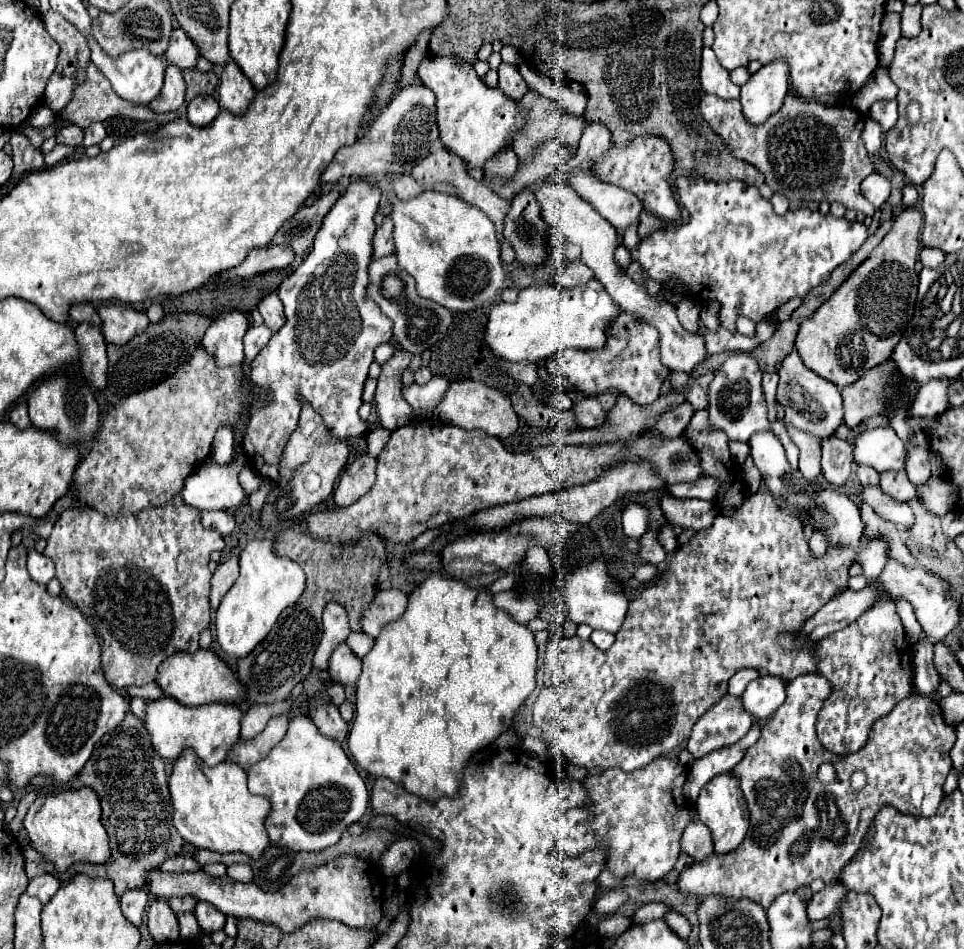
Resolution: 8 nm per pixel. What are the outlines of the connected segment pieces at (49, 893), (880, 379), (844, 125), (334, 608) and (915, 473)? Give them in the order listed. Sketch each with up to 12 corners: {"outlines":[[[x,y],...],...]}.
{"outlines":[[[54,875],[34,877],[26,893],[48,903],[60,887]],[[888,359],[842,389],[854,429],[918,389]],[[786,95],[760,125],[738,99],[700,111],[790,203],[876,211],[858,109]],[[338,603],[324,607],[324,635],[314,655],[312,675],[328,667],[332,649],[352,633]],[[910,451],[906,473],[916,487],[930,479],[928,451]]]}

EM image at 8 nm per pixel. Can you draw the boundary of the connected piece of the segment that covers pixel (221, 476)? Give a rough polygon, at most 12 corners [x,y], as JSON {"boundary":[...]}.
{"boundary":[[230,463],[202,465],[180,491],[198,511],[226,511],[246,499],[238,475]]}

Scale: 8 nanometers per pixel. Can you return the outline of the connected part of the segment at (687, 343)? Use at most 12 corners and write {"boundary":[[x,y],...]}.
{"boundary":[[570,185],[536,191],[542,217],[580,247],[620,311],[660,335],[660,361],[690,373],[706,357],[676,307],[618,263],[616,229]]}

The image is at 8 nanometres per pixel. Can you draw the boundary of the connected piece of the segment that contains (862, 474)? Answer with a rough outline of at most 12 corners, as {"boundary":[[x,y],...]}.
{"boundary":[[860,465],[858,481],[862,485],[878,485],[878,471]]}

